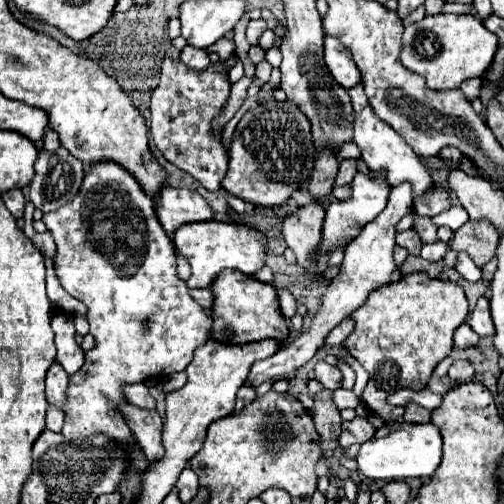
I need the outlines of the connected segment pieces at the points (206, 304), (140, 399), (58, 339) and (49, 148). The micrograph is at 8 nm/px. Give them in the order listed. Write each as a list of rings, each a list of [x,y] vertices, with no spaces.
[[[193,289],[191,291],[191,297],[203,307],[203,309],[211,309],[211,305],[213,305],[213,293],[211,293],[211,289]]]
[[[143,383],[129,385],[129,387],[125,389],[125,395],[127,395],[127,399],[129,399],[133,405],[139,405],[141,409],[155,409],[155,399],[153,399],[153,395],[149,393],[149,387],[143,385]]]
[[[58,313],[51,323],[55,331],[55,347],[57,347],[57,361],[63,365],[63,369],[73,375],[83,365],[83,349],[75,341],[75,327],[73,327],[73,315]]]
[[[47,129],[43,143],[45,143],[45,145],[43,145],[43,151],[47,151],[47,153],[55,153],[55,149],[59,149],[59,145],[61,145],[57,133],[51,131],[51,129]]]

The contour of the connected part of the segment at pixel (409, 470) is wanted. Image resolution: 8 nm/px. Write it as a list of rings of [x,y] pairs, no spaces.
[[[393,421],[377,429],[371,441],[361,445],[357,465],[359,471],[369,479],[405,479],[421,477],[427,479],[435,473],[441,463],[441,433],[433,423],[401,423]]]

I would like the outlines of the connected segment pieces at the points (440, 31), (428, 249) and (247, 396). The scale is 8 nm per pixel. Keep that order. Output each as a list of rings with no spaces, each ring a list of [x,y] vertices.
[[[439,13],[407,25],[401,63],[419,73],[431,89],[457,89],[465,79],[483,77],[499,49],[499,37],[487,31],[475,15]]]
[[[437,241],[437,243],[429,243],[429,245],[423,245],[423,251],[421,251],[421,257],[427,259],[427,261],[441,261],[443,255],[447,251],[447,243],[443,241]]]
[[[243,385],[241,389],[239,389],[239,393],[237,393],[237,403],[235,403],[235,409],[233,409],[233,415],[235,413],[239,413],[249,401],[253,401],[255,399],[255,391],[249,387],[249,385]]]

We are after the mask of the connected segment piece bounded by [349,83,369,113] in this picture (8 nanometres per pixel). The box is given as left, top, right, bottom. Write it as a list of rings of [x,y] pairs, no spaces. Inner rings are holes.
[[[359,83],[357,87],[349,89],[349,95],[351,95],[351,103],[353,103],[353,109],[359,113],[359,109],[365,109],[369,105],[367,101],[367,95],[363,93],[363,85]]]

